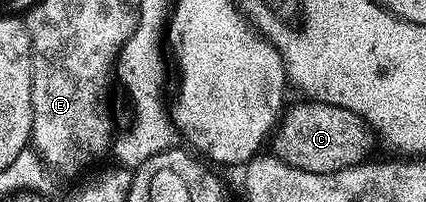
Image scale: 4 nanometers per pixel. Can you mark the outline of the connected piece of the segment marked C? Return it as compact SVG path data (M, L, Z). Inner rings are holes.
M299 99L296 105L288 104L282 110L277 124L269 137L274 156L301 171L332 173L347 169L368 160L372 134L363 118L358 117L340 105L330 105L324 101Z

